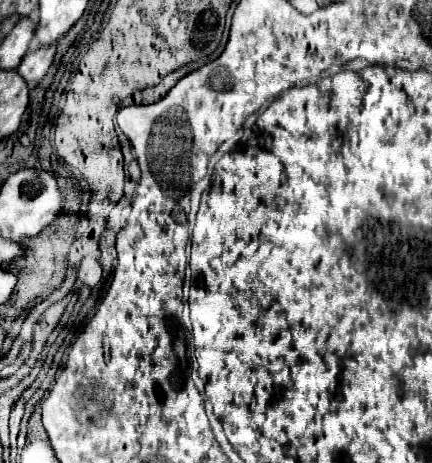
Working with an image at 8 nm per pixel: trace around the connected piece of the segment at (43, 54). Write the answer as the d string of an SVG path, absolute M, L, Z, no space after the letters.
M56 44L40 46L34 52L28 52L16 70L24 76L24 80L28 80L30 86L36 86L36 82L42 80L42 76L50 68L54 54L56 54Z

